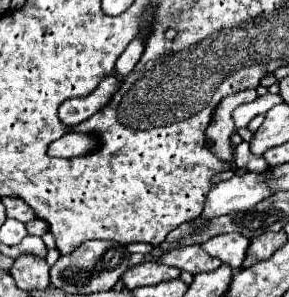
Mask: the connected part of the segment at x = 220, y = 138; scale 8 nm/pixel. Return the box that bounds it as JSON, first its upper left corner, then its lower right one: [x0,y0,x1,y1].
[207,90,255,160]

